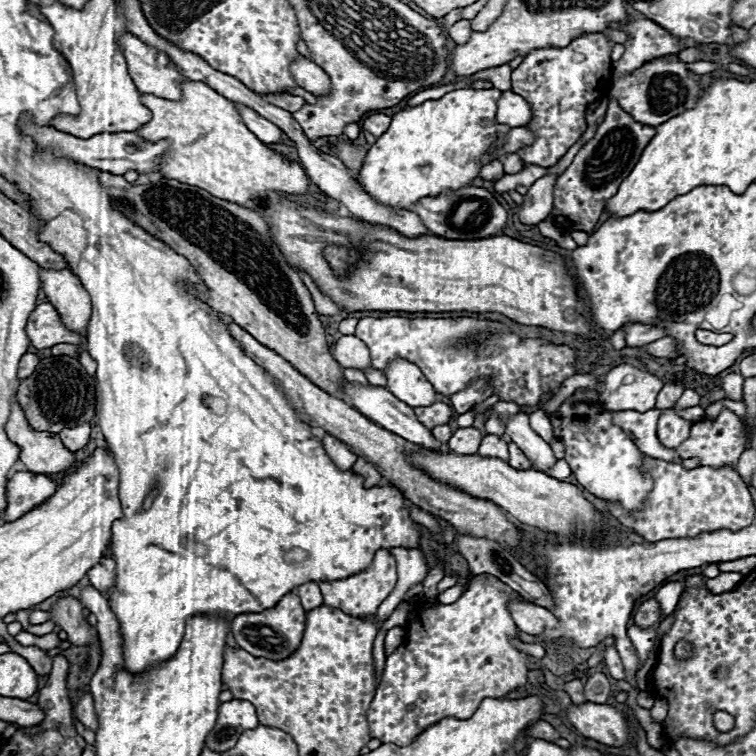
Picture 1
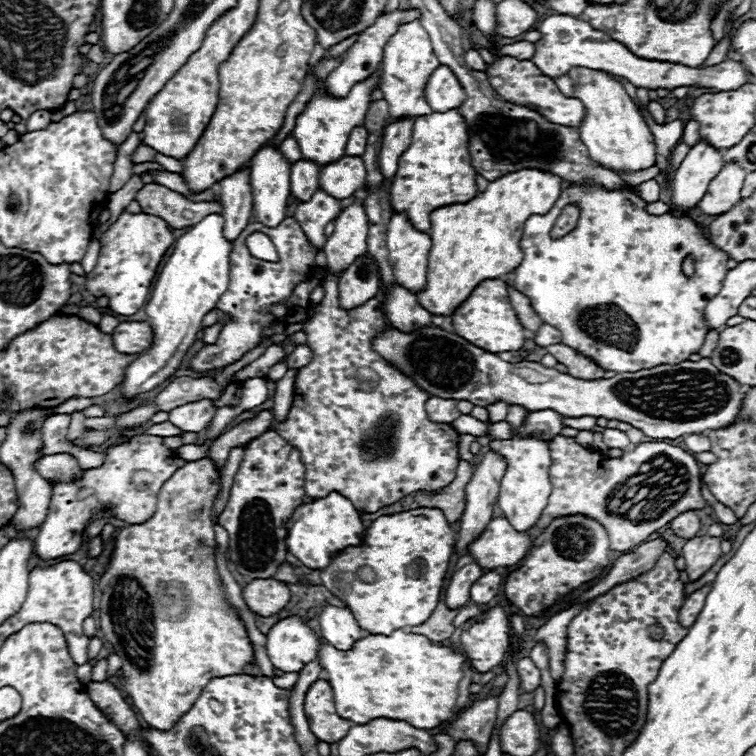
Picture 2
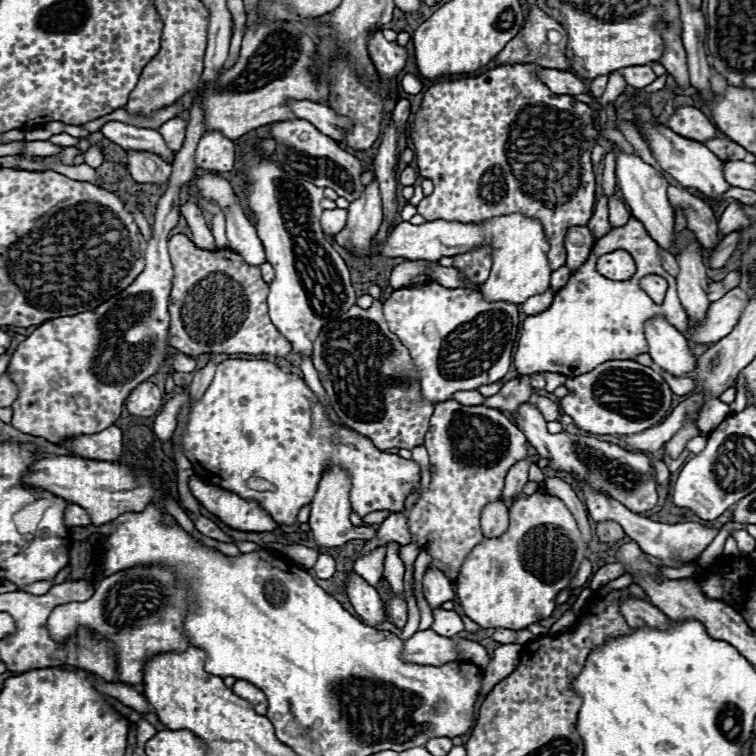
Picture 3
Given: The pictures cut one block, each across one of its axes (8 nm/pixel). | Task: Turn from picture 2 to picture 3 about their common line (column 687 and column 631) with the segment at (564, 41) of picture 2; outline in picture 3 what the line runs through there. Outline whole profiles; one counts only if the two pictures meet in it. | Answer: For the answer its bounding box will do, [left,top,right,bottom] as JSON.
[620,66,656,88]

